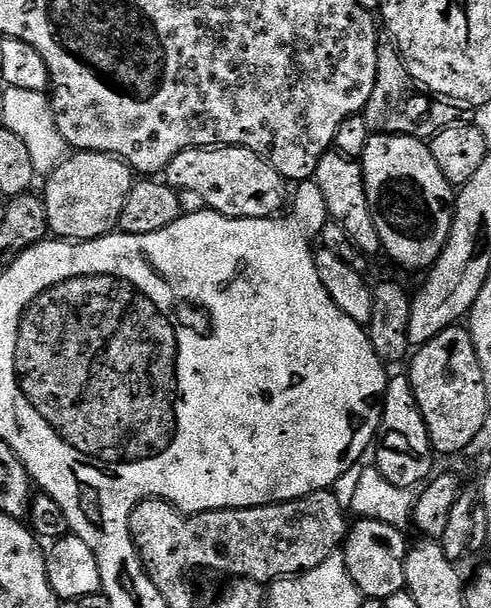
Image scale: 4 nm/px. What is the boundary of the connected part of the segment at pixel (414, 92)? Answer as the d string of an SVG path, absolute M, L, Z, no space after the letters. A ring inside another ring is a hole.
M390 40L380 41L377 48L377 84L373 84L373 96L362 112L365 124L372 134L400 134L410 138L430 140L447 126L454 126L469 114L467 103L441 96L420 84L407 71L407 65L399 50Z

